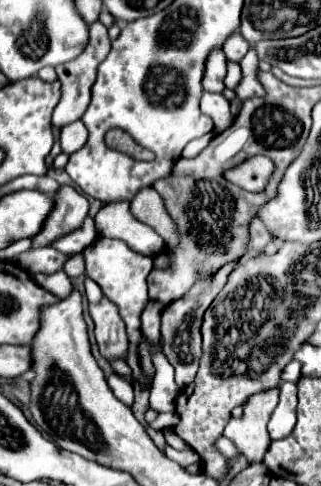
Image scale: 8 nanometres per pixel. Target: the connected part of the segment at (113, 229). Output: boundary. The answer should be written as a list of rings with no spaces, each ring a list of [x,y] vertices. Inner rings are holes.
[[[116,201],[110,205],[104,205],[100,213],[94,217],[96,231],[102,229],[104,237],[116,237],[122,239],[128,247],[134,251],[154,257],[164,249],[164,241],[156,231],[144,223],[140,223],[130,213],[130,203]]]

